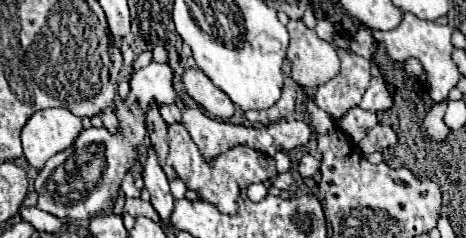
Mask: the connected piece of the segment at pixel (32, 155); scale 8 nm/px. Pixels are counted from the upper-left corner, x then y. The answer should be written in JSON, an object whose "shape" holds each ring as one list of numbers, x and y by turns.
{"shape":[[68,109,36,111,22,129,26,161,34,169,42,169,52,155,68,149,80,131,82,121]]}

